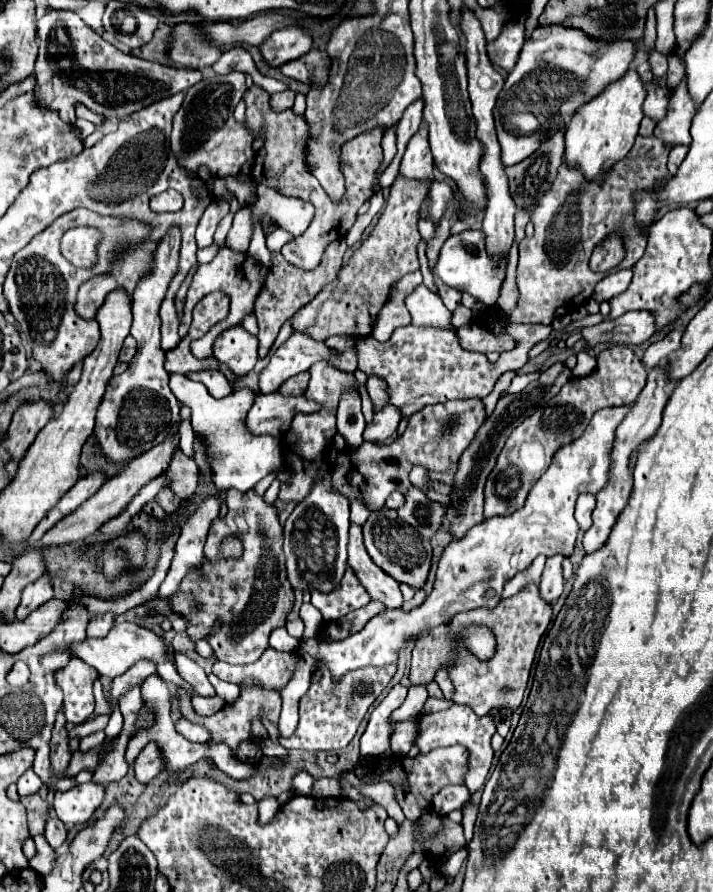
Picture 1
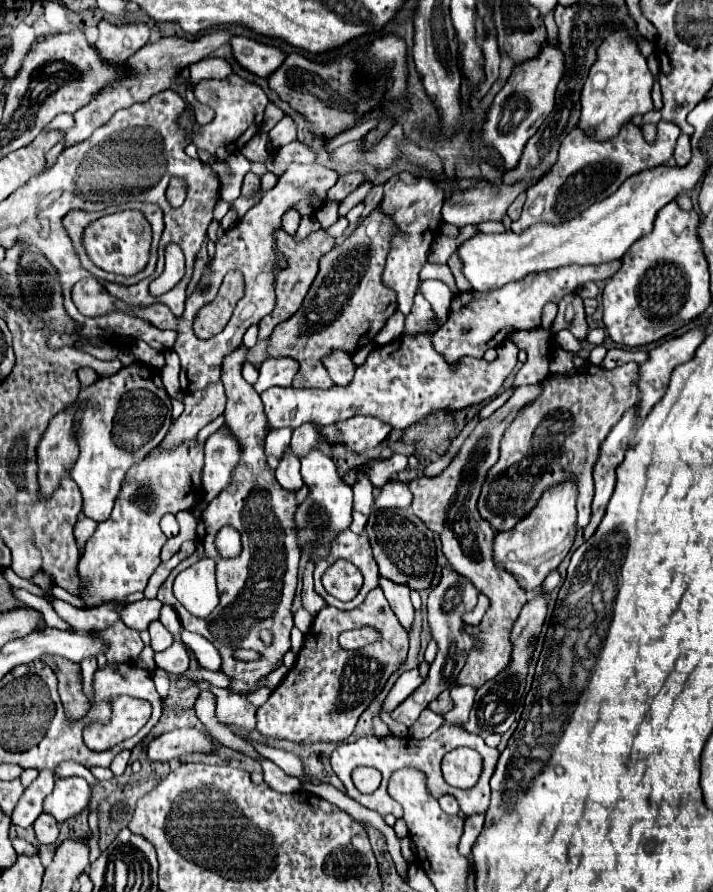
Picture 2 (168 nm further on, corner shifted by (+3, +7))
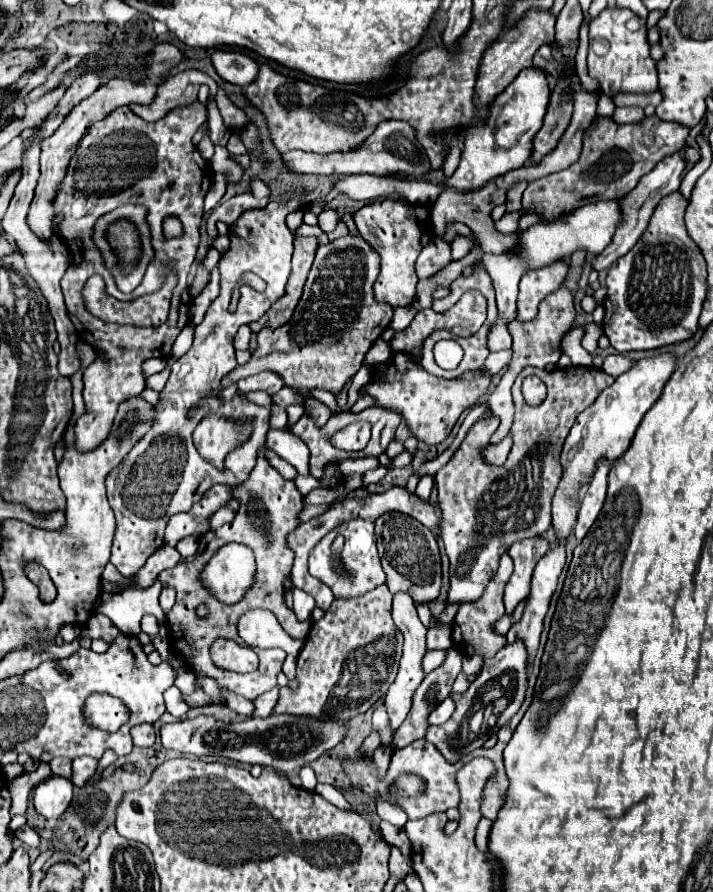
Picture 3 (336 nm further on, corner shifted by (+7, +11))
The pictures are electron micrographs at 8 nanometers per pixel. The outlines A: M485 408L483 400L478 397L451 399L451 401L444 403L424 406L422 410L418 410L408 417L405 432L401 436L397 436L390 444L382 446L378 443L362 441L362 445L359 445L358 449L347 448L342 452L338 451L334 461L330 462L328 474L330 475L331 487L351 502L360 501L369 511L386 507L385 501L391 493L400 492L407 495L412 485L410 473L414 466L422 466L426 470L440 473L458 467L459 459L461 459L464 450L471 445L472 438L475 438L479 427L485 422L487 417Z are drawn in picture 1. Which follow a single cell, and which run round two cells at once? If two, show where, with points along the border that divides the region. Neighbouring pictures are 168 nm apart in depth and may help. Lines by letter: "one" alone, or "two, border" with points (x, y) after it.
A: one

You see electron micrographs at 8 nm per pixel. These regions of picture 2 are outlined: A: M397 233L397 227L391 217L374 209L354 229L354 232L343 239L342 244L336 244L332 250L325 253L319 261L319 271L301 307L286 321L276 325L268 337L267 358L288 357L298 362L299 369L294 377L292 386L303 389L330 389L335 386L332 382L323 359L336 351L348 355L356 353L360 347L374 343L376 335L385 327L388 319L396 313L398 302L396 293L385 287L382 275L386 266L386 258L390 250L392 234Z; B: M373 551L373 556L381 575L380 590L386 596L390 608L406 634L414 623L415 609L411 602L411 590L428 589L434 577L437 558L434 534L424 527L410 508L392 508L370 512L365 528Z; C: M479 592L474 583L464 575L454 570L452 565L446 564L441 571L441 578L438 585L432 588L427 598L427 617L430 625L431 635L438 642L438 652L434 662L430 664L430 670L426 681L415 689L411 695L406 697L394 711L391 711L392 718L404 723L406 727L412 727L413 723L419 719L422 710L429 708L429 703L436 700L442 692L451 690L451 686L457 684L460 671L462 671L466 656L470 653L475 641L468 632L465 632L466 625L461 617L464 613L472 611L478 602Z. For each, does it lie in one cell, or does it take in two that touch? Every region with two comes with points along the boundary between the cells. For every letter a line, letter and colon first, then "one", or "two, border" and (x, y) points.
A: one
B: two, border (381, 578), (388, 578), (393, 582), (404, 584), (410, 590)
C: one

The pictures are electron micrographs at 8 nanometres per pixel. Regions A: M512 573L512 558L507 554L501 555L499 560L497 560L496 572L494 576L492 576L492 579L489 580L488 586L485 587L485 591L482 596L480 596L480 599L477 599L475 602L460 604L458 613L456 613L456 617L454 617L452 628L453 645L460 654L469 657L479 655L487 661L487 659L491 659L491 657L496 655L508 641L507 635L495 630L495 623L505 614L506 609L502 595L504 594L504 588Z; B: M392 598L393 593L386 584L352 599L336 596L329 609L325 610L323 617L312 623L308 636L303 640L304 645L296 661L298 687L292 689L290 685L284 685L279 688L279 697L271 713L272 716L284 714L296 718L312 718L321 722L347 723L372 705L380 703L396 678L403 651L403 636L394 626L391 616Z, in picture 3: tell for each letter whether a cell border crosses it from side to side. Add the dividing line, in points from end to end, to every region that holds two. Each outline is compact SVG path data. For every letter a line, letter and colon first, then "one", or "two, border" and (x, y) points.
A: one
B: one

